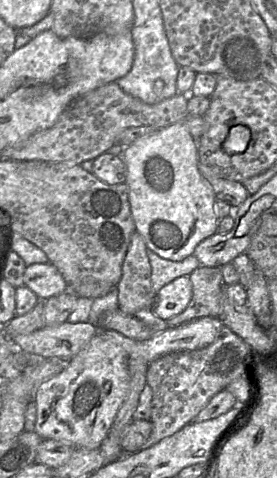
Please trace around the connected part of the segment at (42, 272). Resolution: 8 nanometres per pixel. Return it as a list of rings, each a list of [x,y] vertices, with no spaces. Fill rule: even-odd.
[[[50,262],[27,266],[24,272],[24,285],[39,299],[48,299],[68,290],[68,284],[63,275]]]

